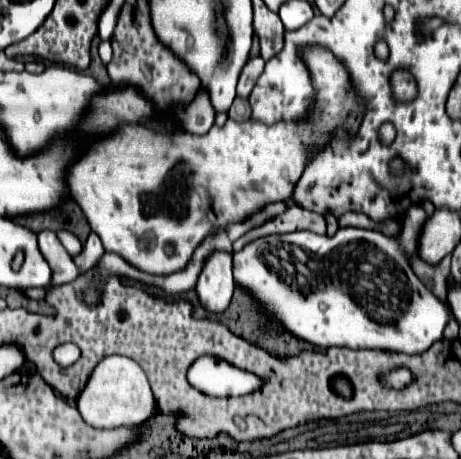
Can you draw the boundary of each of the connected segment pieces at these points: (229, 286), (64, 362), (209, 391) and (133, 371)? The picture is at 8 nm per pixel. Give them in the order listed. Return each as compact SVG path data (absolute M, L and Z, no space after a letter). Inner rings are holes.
M213 253L197 281L197 297L205 311L223 313L235 290L232 254Z
M59 345L53 351L53 359L61 365L61 367L69 367L79 359L79 347L77 345Z
M203 355L195 359L187 371L187 379L197 391L215 399L249 395L267 383L259 375L233 367L231 363L225 363L225 359L217 359L217 355Z
M109 355L91 373L85 389L77 397L77 409L83 421L97 429L115 429L121 425L139 425L157 415L157 401L143 369L129 357Z

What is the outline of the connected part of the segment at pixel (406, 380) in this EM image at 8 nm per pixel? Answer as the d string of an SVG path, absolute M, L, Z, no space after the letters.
M395 367L395 369L387 371L387 373L383 373L381 381L389 389L403 389L405 385L409 387L415 381L415 375L409 369L405 369L405 367Z

